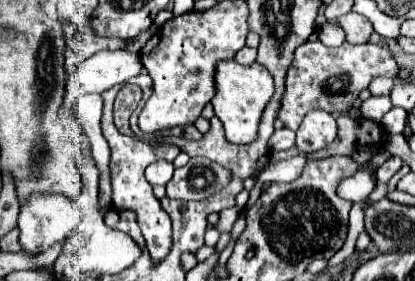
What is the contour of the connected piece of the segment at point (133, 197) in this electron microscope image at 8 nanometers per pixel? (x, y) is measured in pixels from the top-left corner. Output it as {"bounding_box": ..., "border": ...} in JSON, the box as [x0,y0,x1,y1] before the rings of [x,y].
{"bounding_box":[101,87,181,263],"border":[[[111,87],[103,93],[105,107],[103,107],[103,117],[101,117],[101,131],[103,131],[103,137],[107,139],[107,143],[111,147],[109,169],[111,169],[111,185],[113,185],[113,205],[117,209],[131,209],[131,211],[137,213],[137,221],[139,221],[141,233],[147,241],[147,249],[151,253],[151,259],[153,259],[153,263],[159,263],[159,261],[165,259],[165,255],[169,255],[171,245],[173,245],[171,243],[171,219],[161,209],[159,199],[153,195],[151,185],[145,179],[143,171],[145,171],[147,165],[157,161],[159,155],[161,155],[161,159],[173,161],[179,155],[181,149],[173,143],[161,143],[161,153],[159,153],[159,143],[155,143],[155,141],[141,141],[141,139],[133,139],[133,137],[123,137],[115,127],[113,109],[111,109],[117,91],[119,91],[119,87]]]}

